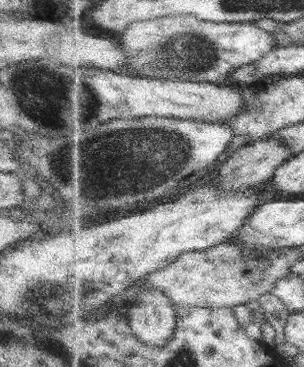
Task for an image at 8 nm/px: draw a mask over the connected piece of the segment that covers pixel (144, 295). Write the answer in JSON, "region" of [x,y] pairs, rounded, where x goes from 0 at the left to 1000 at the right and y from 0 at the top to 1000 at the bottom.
{"region":[[[477,787],[434,817],[441,828],[414,861],[444,913],[477,937],[549,940],[586,891],[572,820],[530,790]]]}

